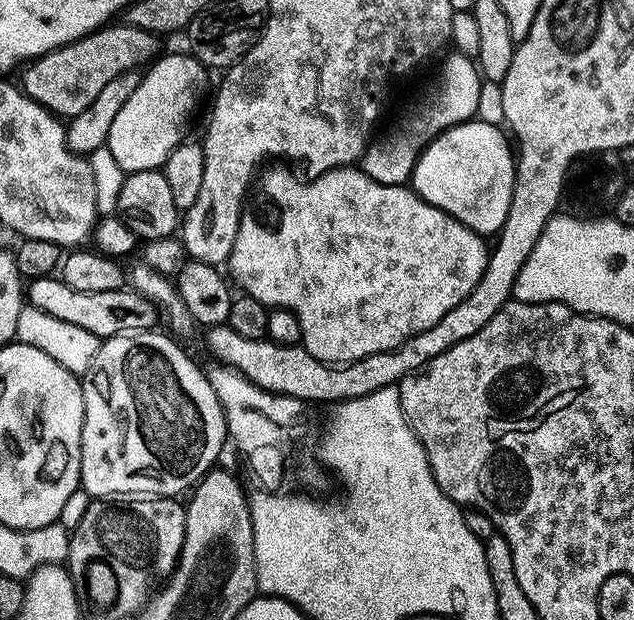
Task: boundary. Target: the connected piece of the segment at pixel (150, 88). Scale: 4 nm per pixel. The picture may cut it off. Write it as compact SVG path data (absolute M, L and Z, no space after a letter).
M191 54L183 55L161 55L147 69L148 76L146 72L130 102L122 106L122 114L114 118L114 126L110 126L110 138L106 141L106 146L113 152L115 161L124 173L163 169L173 150L185 143L188 123L196 112L196 103L204 88L206 69Z

